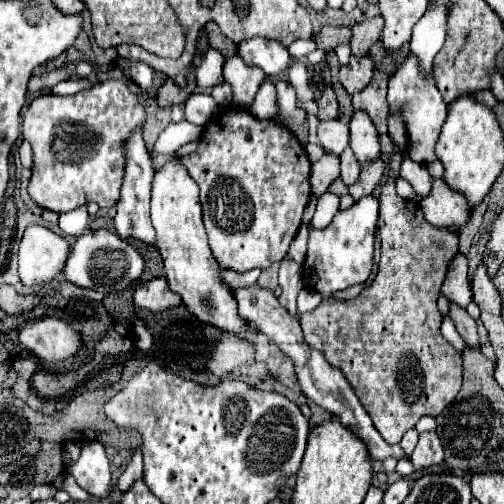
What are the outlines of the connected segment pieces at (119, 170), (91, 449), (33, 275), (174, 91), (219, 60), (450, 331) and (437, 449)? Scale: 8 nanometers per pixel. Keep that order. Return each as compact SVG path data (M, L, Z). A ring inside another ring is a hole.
M100 81L92 89L80 91L76 95L42 95L34 99L26 109L22 123L22 137L30 141L34 151L32 177L28 185L30 197L42 209L50 209L56 213L68 213L90 201L96 201L100 207L114 207L120 201L120 187L124 181L124 145L136 129L144 127L144 123L144 105L124 81Z
M98 441L84 443L80 459L70 467L70 475L92 497L106 499L114 491L110 463L108 463L108 457L104 453L104 445Z
M28 225L18 249L18 273L26 287L52 281L68 259L68 243L44 225Z
M188 75L188 83L184 87L176 85L172 79L168 79L160 89L158 89L158 105L160 107L172 107L172 105L184 105L184 99L188 99L196 89L194 75Z
M208 49L208 53L204 55L200 67L196 69L198 87L212 89L212 87L224 83L224 79L222 79L222 65L224 65L222 53L216 51L216 49Z
M442 316L441 333L443 337L453 345L458 353L462 354L465 348L465 342L456 330L454 322L450 317Z
M422 433L414 453L410 455L410 461L416 471L428 469L432 465L440 465L444 461L444 449L442 449L438 435L436 433Z

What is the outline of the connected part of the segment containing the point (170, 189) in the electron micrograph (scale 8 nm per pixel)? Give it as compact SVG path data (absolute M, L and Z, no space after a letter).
M178 159L168 161L154 175L154 183L152 183L152 225L156 229L158 251L160 251L162 261L164 261L164 275L166 275L166 281L168 281L168 289L178 293L182 297L182 303L186 305L186 309L196 319L200 319L202 323L210 323L212 327L218 327L224 333L232 333L232 335L252 343L252 333L258 333L258 329L252 329L250 321L238 315L236 299L234 299L232 291L228 289L228 285L224 285L224 281L218 273L218 263L216 263L212 251L210 251L206 229L204 229L204 223L202 223L202 209L200 209L200 201L198 201L198 185L188 175L188 171L184 171L184 167L180 167Z

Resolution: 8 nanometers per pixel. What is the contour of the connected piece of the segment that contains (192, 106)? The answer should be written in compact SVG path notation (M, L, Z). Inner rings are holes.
M194 93L186 101L184 107L186 107L186 121L190 121L190 123L208 123L212 119L212 115L216 115L218 103L210 95Z

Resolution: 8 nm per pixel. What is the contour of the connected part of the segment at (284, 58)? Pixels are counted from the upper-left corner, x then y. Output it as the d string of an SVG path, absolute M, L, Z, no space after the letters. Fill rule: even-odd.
M252 37L252 39L240 41L238 55L246 63L260 67L268 77L284 75L292 61L286 47L282 47L280 43L272 39L264 39L264 37Z

